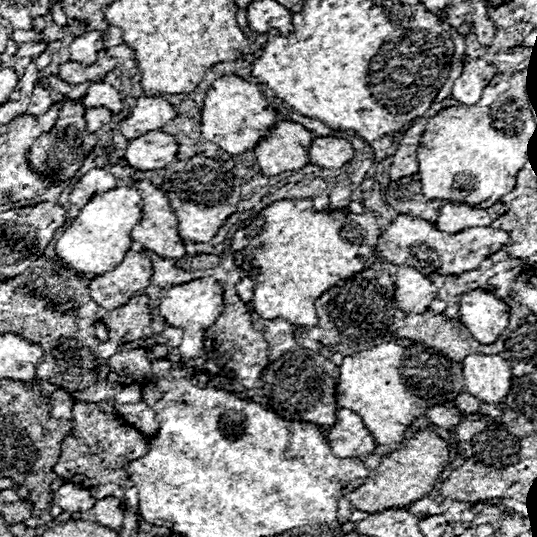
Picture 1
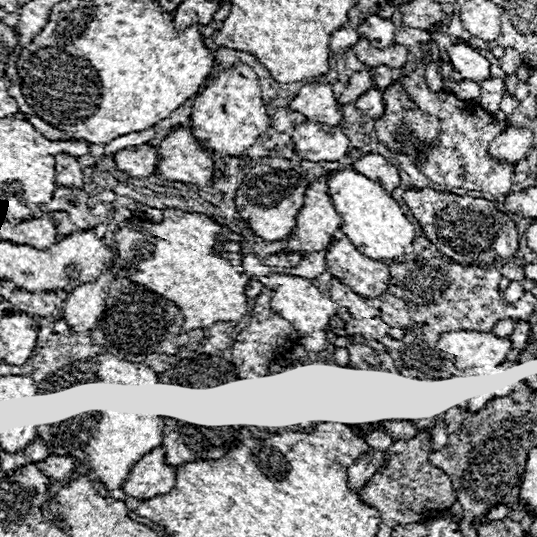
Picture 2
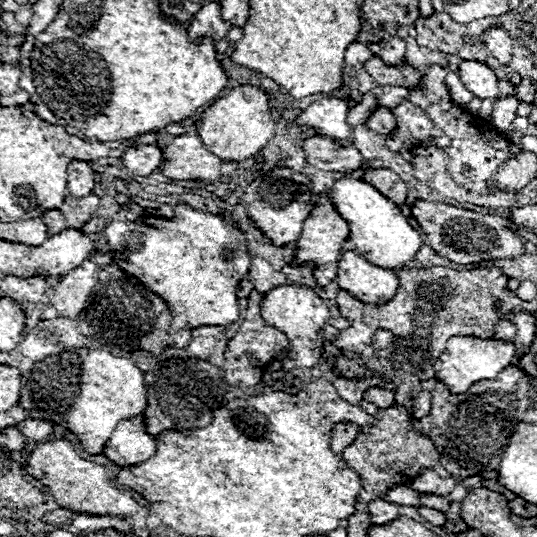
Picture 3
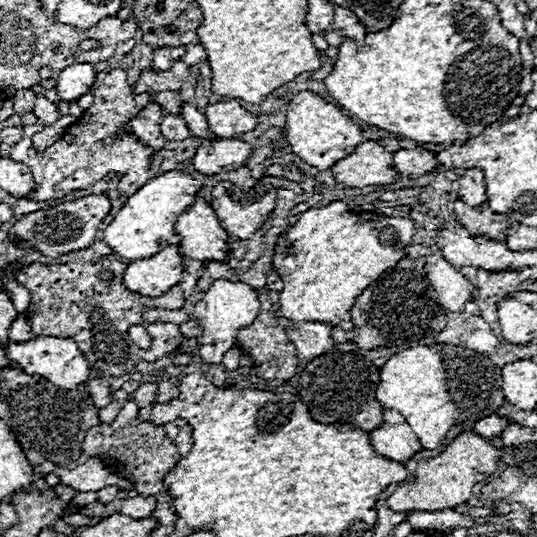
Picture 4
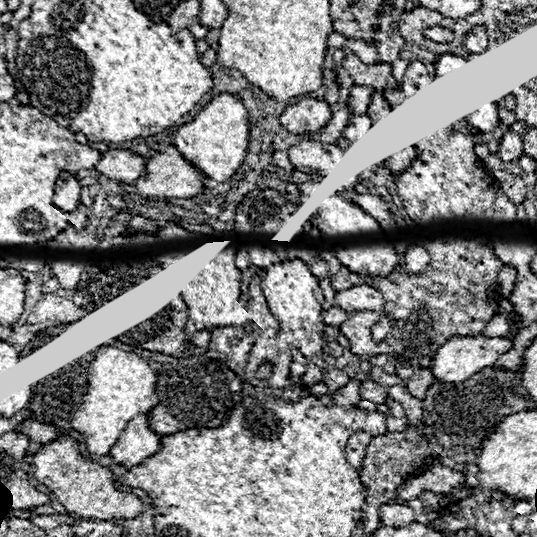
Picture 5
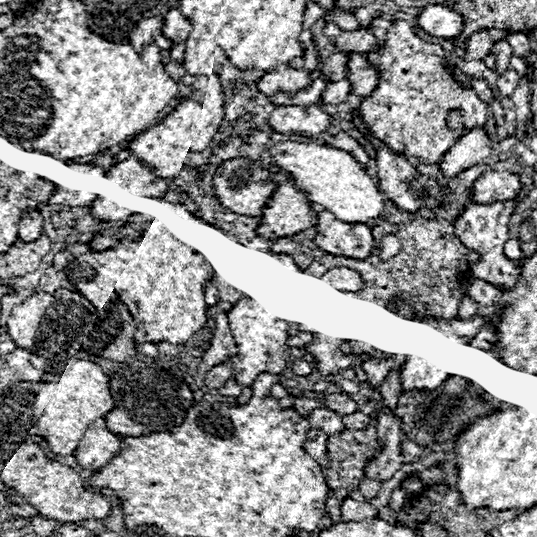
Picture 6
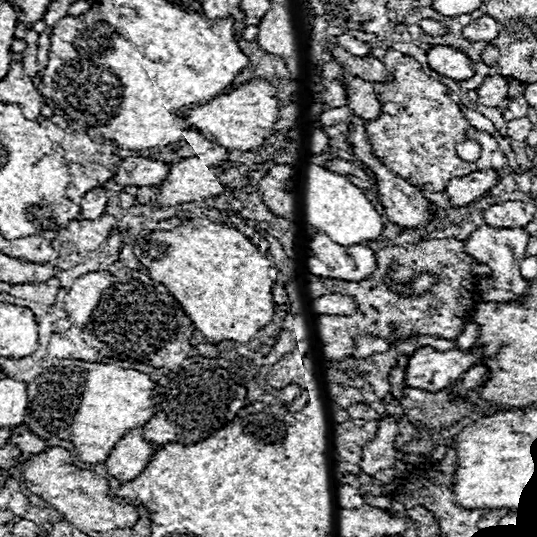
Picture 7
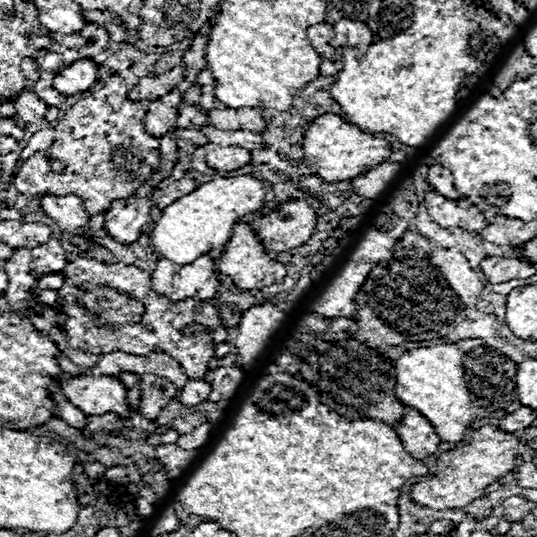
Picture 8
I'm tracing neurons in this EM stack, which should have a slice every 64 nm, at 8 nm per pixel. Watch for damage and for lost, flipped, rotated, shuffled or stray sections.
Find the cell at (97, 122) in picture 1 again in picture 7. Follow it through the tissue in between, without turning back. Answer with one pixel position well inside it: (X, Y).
(332, 117)

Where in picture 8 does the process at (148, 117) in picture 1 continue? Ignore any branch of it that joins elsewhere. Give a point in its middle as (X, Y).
(250, 121)

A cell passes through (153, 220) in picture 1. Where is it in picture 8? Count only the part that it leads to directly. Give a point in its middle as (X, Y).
(246, 264)

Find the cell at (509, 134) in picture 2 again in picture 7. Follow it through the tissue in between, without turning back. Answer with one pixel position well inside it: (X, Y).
(461, 192)

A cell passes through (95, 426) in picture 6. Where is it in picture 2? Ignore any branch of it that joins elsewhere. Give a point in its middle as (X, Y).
(150, 477)

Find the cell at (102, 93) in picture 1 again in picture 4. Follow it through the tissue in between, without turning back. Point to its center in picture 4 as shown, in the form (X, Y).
(195, 120)

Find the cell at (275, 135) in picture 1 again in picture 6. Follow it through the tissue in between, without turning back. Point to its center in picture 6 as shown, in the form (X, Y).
(128, 182)

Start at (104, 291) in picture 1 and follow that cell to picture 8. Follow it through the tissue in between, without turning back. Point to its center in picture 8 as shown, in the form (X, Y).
(198, 281)

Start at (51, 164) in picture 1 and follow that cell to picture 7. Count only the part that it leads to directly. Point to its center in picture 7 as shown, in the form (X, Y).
(365, 103)

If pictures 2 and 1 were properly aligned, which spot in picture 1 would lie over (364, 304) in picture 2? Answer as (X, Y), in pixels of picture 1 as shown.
(115, 316)

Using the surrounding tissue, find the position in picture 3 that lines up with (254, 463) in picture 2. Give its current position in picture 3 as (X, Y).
(238, 428)

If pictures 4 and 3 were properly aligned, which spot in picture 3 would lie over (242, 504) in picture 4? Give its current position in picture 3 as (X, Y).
(278, 508)

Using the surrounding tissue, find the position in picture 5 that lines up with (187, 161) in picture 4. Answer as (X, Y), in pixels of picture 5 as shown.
(362, 182)

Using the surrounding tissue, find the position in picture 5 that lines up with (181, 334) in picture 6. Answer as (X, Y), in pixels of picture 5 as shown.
(235, 318)

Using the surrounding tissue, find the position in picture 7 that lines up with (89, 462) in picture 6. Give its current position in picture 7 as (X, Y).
(124, 472)

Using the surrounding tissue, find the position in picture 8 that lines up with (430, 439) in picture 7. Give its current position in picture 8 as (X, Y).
(97, 461)

